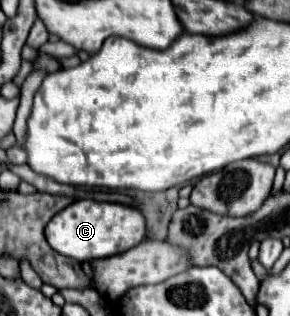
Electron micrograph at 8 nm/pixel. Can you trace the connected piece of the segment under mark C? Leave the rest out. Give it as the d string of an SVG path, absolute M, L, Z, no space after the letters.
M76 200L66 210L60 210L46 226L48 244L62 256L70 256L78 262L88 262L92 258L108 258L138 246L146 236L144 214L126 204L116 202L96 202L96 200Z

